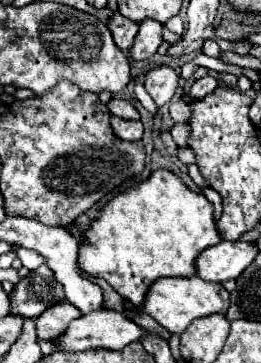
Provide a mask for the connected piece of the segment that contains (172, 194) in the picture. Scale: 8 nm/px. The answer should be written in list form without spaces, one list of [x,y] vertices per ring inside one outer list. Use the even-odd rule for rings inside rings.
[[[157,170],[137,188],[115,196],[101,210],[101,216],[89,226],[85,236],[89,244],[79,248],[81,268],[91,276],[107,280],[115,288],[115,292],[119,292],[123,300],[131,302],[133,306],[141,306],[145,302],[149,286],[163,276],[195,276],[195,258],[205,248],[221,242],[221,236],[215,228],[213,204],[203,194],[189,190],[179,180],[179,176],[171,174],[169,170]]]

